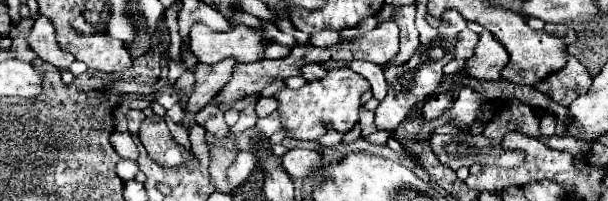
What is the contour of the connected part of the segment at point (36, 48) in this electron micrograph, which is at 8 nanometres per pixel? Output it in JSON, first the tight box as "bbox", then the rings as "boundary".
{"bbox":[30,17,74,69],"boundary":[[[40,17],[30,33],[30,49],[46,63],[58,67],[58,69],[66,69],[72,65],[74,55],[64,53],[58,43],[56,43],[56,35],[54,35],[54,27],[46,17]]]}

